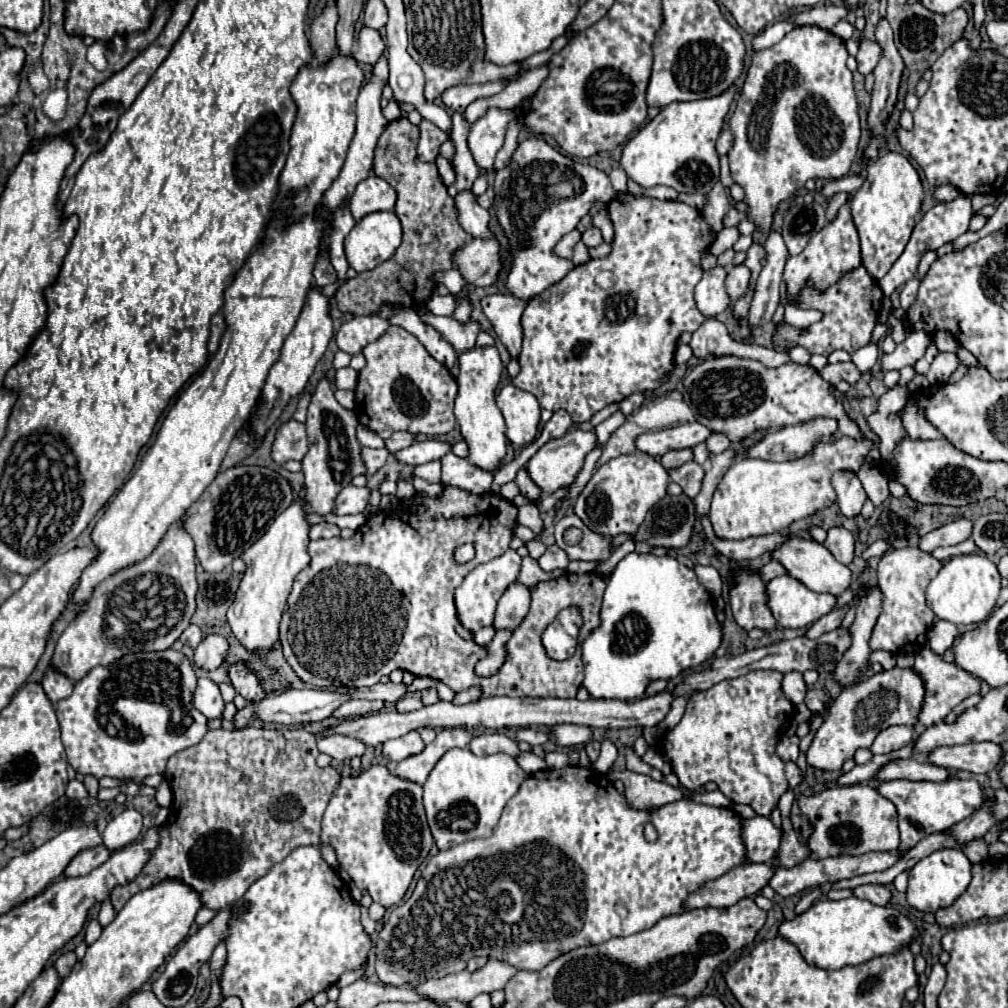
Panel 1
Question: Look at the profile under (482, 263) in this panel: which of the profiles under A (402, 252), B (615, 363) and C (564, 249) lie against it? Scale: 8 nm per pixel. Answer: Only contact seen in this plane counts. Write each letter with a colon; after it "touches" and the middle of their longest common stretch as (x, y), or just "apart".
A: touches (455, 250)
B: apart
C: apart

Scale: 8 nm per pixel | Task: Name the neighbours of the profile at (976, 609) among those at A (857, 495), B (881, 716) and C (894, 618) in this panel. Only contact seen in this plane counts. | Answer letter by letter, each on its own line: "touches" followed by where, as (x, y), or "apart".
A: apart
B: apart
C: touches (925, 593)

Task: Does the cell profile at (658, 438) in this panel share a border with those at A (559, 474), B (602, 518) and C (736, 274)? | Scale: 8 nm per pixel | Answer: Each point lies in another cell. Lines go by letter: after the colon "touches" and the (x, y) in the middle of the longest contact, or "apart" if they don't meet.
A: apart
B: touches (648, 454)
C: apart

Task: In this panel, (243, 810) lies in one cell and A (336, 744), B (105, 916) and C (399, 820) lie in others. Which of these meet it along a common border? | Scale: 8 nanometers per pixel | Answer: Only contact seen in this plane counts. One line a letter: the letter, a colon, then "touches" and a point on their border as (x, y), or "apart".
A: touches (317, 747)
B: touches (112, 905)
C: touches (326, 806)

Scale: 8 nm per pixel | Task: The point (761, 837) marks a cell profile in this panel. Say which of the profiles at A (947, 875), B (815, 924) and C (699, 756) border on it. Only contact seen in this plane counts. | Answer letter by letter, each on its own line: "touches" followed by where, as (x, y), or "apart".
A: apart
B: apart
C: touches (763, 815)

